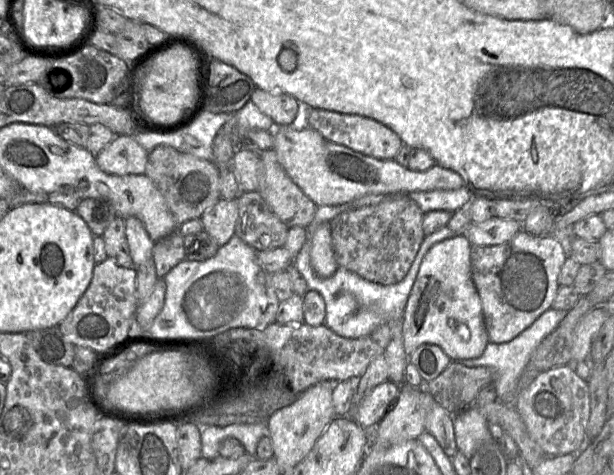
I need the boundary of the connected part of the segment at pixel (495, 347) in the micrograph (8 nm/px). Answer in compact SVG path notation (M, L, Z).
M551 308L539 316L531 326L525 329L513 340L500 344L489 342L484 353L479 358L461 360L461 362L464 366L469 368L487 367L491 369L495 376L492 383L495 385L497 397L502 398L503 401L507 401L513 398L518 379L532 353L539 346L541 341L557 328L566 314L566 311Z

